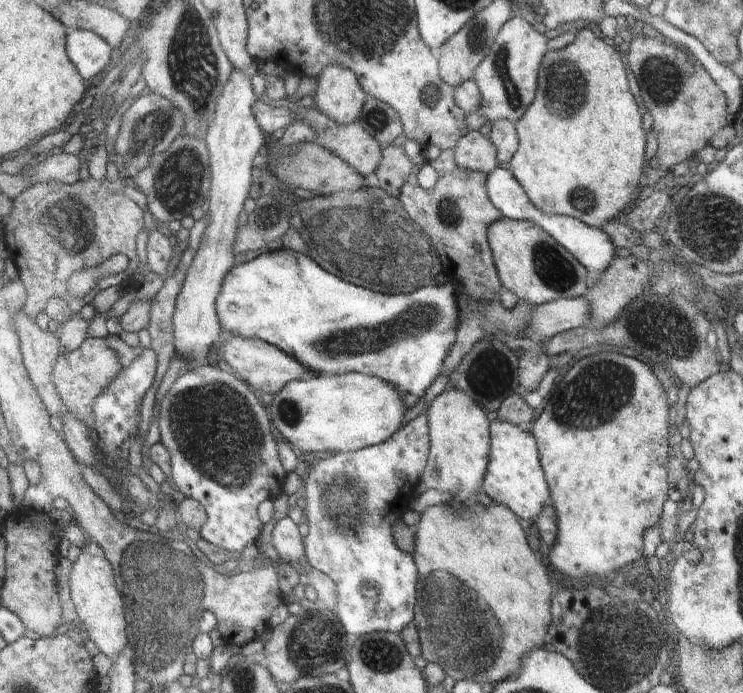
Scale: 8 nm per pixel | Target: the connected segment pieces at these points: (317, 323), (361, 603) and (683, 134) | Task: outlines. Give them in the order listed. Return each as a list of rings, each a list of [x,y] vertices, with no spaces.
[[[283,249],[274,250],[274,252],[266,252],[260,254],[258,258],[254,258],[251,262],[240,259],[231,269],[226,279],[223,281],[223,289],[219,295],[218,316],[223,329],[227,335],[234,334],[240,337],[249,337],[259,339],[263,342],[275,345],[278,349],[282,349],[288,356],[292,356],[296,361],[300,361],[308,369],[308,374],[313,375],[340,375],[355,371],[364,375],[371,375],[392,384],[396,391],[403,397],[403,402],[407,408],[414,407],[425,396],[435,378],[443,371],[442,368],[450,349],[454,346],[458,336],[458,320],[459,306],[458,298],[455,292],[458,289],[453,282],[447,282],[444,285],[425,285],[424,288],[417,289],[416,292],[410,293],[378,293],[364,286],[354,286],[354,283],[344,280],[331,273],[329,270],[322,269],[318,263],[313,261],[309,256],[305,256],[293,250]]]
[[[426,413],[416,416],[414,420],[410,420],[408,424],[399,429],[384,443],[373,445],[367,448],[359,449],[358,451],[336,451],[332,456],[328,456],[325,460],[309,461],[306,460],[304,468],[302,470],[302,492],[297,500],[297,506],[305,510],[307,513],[306,522],[308,523],[308,534],[303,540],[304,546],[304,561],[310,564],[313,568],[320,570],[323,574],[326,574],[335,585],[335,592],[337,593],[337,600],[335,606],[332,609],[333,612],[340,618],[340,621],[344,620],[344,628],[348,628],[348,634],[368,634],[377,631],[387,631],[393,634],[399,634],[403,632],[405,627],[414,620],[415,617],[415,601],[418,596],[418,583],[419,572],[418,566],[415,564],[414,557],[408,552],[402,551],[393,540],[391,527],[393,526],[396,518],[402,518],[402,514],[406,513],[408,509],[408,502],[412,500],[414,494],[419,494],[416,489],[418,480],[423,477],[423,472],[427,467],[427,460],[430,458],[430,418]]]
[[[659,36],[657,38],[634,38],[630,44],[628,66],[636,77],[640,87],[640,98],[644,102],[645,111],[654,119],[653,132],[658,139],[658,152],[652,161],[652,165],[645,177],[645,186],[654,187],[660,177],[670,177],[676,164],[694,158],[707,145],[717,128],[727,125],[727,101],[725,95],[716,87],[710,74],[702,67],[701,63],[690,60],[690,52],[676,46],[668,46]]]

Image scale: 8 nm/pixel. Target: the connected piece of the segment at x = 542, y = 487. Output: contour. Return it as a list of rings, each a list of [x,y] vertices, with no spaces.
[[[499,419],[490,424],[490,432],[490,463],[483,479],[482,491],[495,503],[506,505],[522,520],[538,518],[548,500],[551,501],[551,490],[543,472],[542,458],[538,456],[538,442],[534,440],[532,432],[520,430],[520,426],[512,426]]]

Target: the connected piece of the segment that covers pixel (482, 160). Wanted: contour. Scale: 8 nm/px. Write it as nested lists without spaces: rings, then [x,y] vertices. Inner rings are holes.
[[[479,131],[467,132],[453,149],[458,166],[472,171],[490,173],[497,168],[497,151],[491,140],[484,138]]]

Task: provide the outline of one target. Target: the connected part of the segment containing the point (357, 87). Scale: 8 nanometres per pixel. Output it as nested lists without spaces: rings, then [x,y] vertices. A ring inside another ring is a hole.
[[[342,65],[323,71],[313,97],[319,112],[338,125],[355,122],[364,106],[364,92],[357,74]]]

